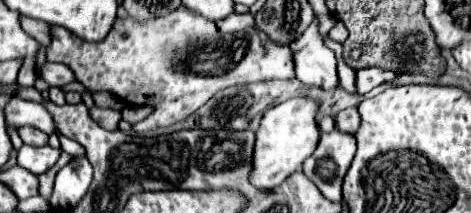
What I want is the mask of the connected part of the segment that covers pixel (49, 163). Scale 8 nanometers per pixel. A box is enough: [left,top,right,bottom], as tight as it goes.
[18,145,62,175]

